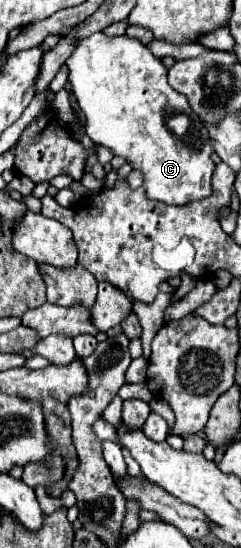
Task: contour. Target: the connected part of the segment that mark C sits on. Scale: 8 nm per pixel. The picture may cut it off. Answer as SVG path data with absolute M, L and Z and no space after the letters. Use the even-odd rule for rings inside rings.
M94 33L86 39L80 39L76 51L66 61L70 69L70 83L74 87L76 101L86 117L86 135L98 143L108 147L116 157L122 157L132 169L142 173L142 187L146 189L146 197L152 201L162 201L168 205L186 205L190 201L200 201L210 197L212 193L212 171L216 163L212 161L214 147L208 135L208 129L196 115L190 115L190 105L186 97L178 95L166 81L168 69L162 59L154 57L146 45L126 35L120 37L104 37L102 33ZM188 113L190 127L178 137L174 135L166 121L172 115Z

